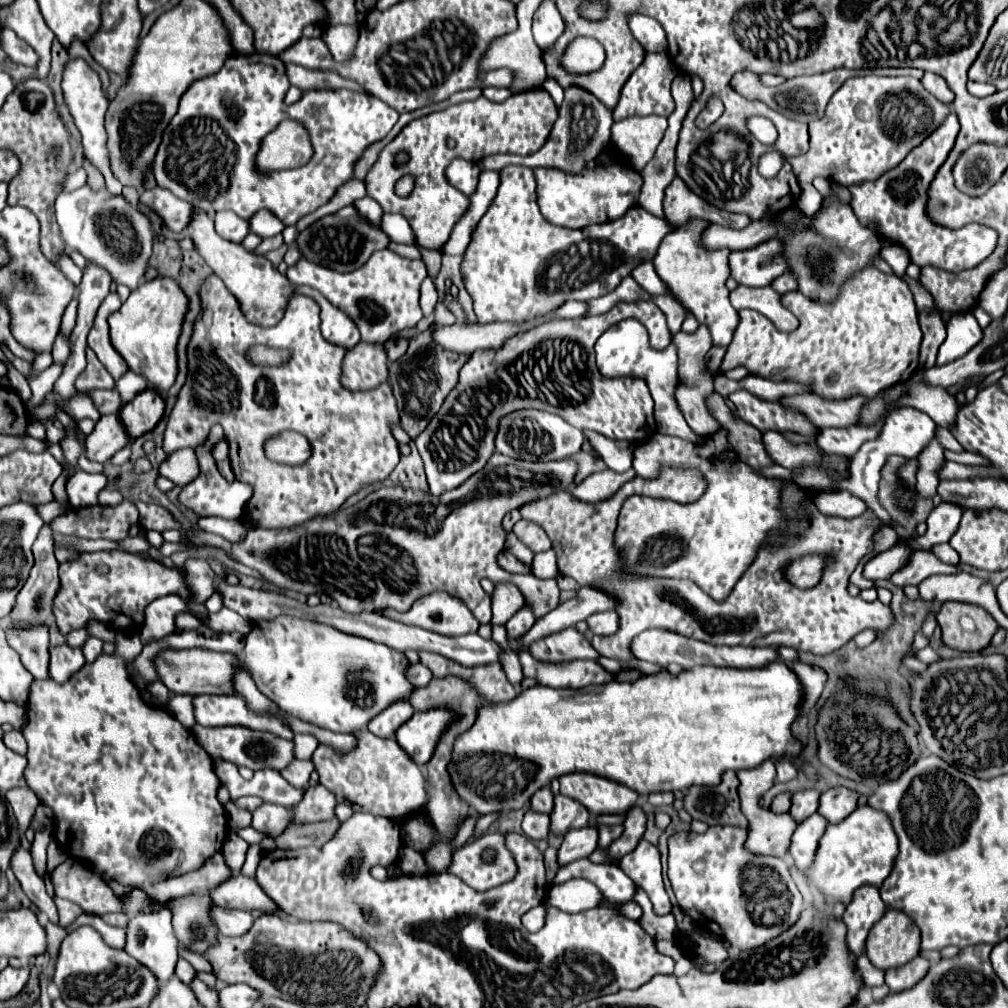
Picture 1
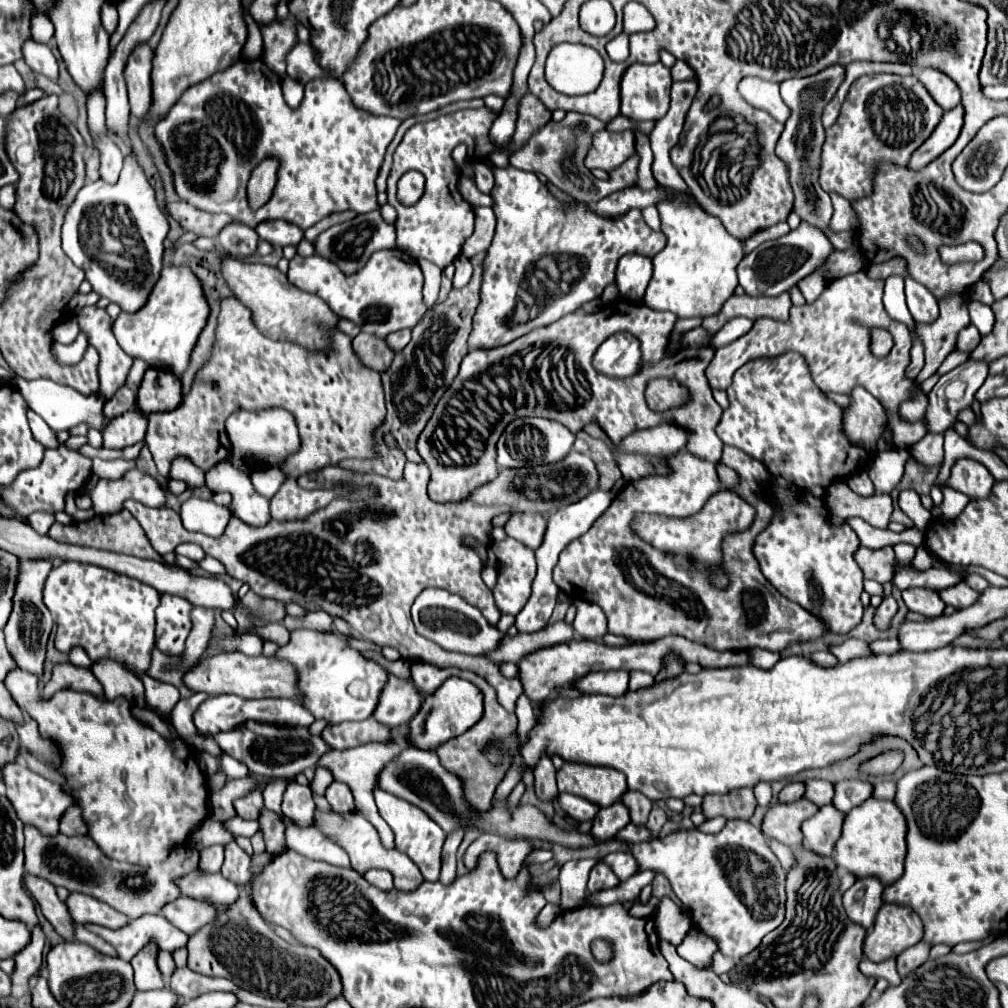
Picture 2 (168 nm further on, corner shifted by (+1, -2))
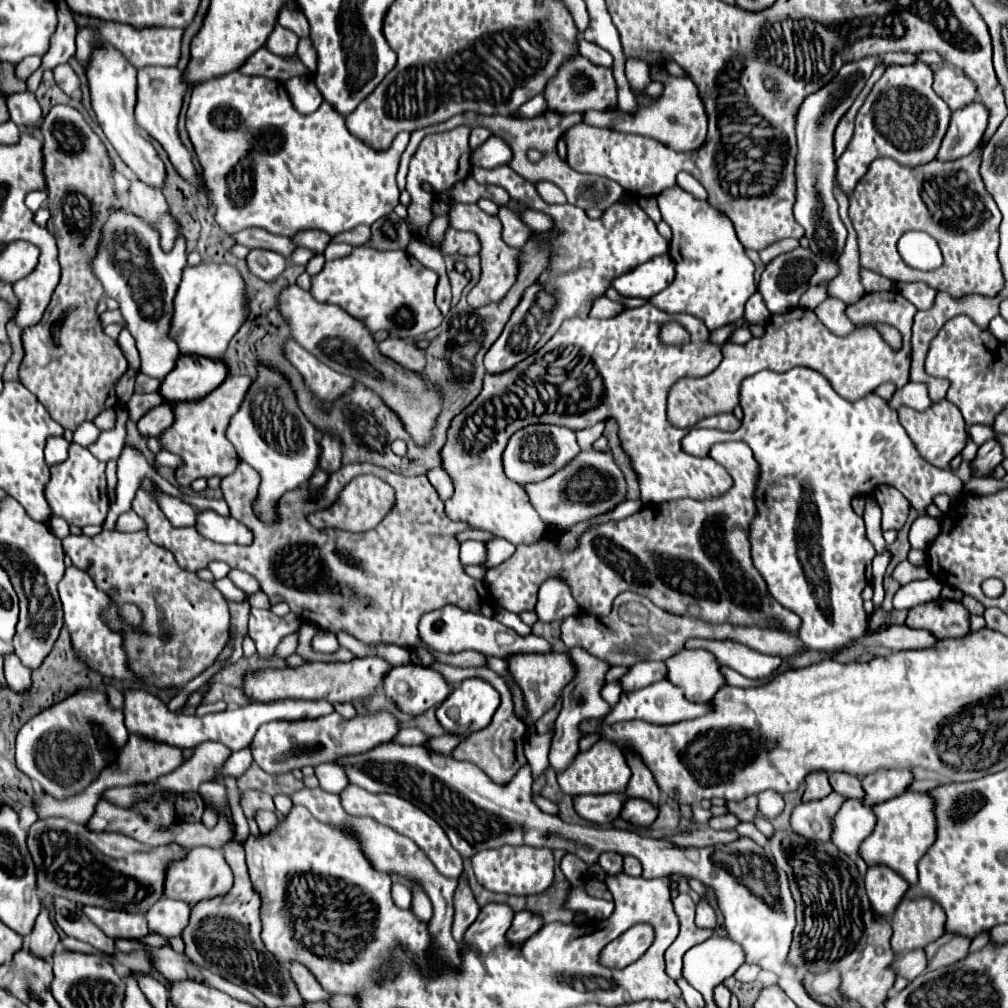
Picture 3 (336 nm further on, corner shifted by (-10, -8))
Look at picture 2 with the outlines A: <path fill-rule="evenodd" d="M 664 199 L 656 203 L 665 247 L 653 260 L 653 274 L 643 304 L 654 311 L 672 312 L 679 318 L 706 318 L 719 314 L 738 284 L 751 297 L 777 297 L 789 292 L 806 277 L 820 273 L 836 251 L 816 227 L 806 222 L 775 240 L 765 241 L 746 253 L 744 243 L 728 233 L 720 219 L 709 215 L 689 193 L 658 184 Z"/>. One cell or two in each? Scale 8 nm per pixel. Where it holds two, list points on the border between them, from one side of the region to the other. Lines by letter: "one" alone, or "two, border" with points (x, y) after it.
A: two, border (746, 253), (736, 267), (739, 283)

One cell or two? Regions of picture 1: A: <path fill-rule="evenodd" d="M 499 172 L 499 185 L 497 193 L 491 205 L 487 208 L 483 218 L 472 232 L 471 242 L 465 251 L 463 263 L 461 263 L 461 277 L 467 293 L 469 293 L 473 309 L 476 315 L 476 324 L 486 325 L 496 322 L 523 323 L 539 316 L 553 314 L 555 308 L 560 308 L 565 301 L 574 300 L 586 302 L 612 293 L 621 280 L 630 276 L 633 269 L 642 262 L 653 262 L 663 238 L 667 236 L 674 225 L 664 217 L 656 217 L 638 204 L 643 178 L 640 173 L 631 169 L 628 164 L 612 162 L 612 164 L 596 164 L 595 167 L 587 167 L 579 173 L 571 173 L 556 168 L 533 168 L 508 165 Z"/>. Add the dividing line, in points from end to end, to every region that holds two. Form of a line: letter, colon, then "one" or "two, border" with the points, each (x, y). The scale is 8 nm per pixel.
A: two, border (532, 170), (536, 205), (540, 213), (554, 224), (582, 228), (615, 220), (638, 204)

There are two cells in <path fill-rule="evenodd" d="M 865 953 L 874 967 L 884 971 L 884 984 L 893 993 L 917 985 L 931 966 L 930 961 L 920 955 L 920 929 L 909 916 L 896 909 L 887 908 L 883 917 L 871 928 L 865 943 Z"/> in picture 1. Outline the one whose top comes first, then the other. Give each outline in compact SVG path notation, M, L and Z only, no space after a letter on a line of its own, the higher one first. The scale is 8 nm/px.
M887 908L867 936L865 953L880 971L907 965L920 954L920 929L902 911Z
M919 954L907 965L884 971L884 984L887 984L890 992L893 993L906 991L917 985L921 978L926 976L930 966L930 961Z

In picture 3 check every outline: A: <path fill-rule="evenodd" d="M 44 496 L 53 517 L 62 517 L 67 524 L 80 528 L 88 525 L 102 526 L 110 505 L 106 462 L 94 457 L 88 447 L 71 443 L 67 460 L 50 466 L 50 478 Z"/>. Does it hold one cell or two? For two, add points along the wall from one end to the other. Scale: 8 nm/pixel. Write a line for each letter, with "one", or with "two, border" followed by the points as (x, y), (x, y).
A: one

